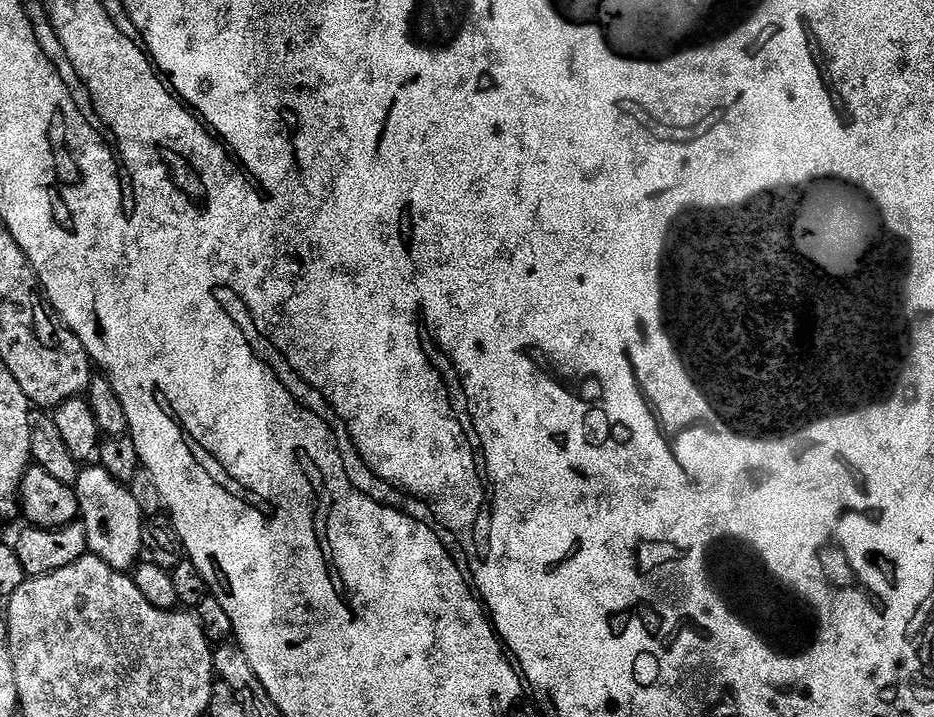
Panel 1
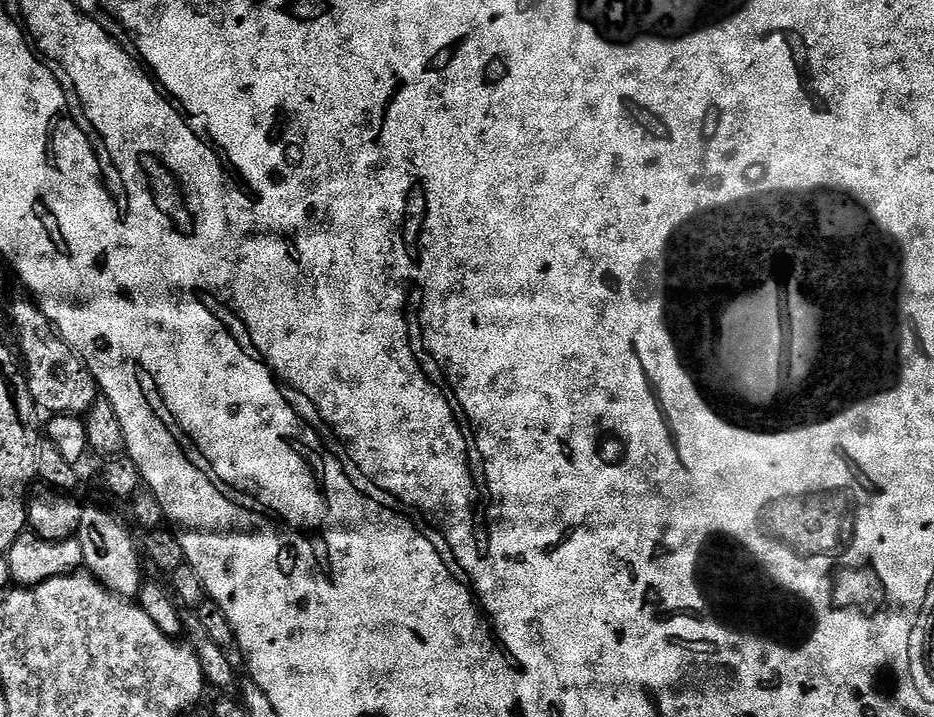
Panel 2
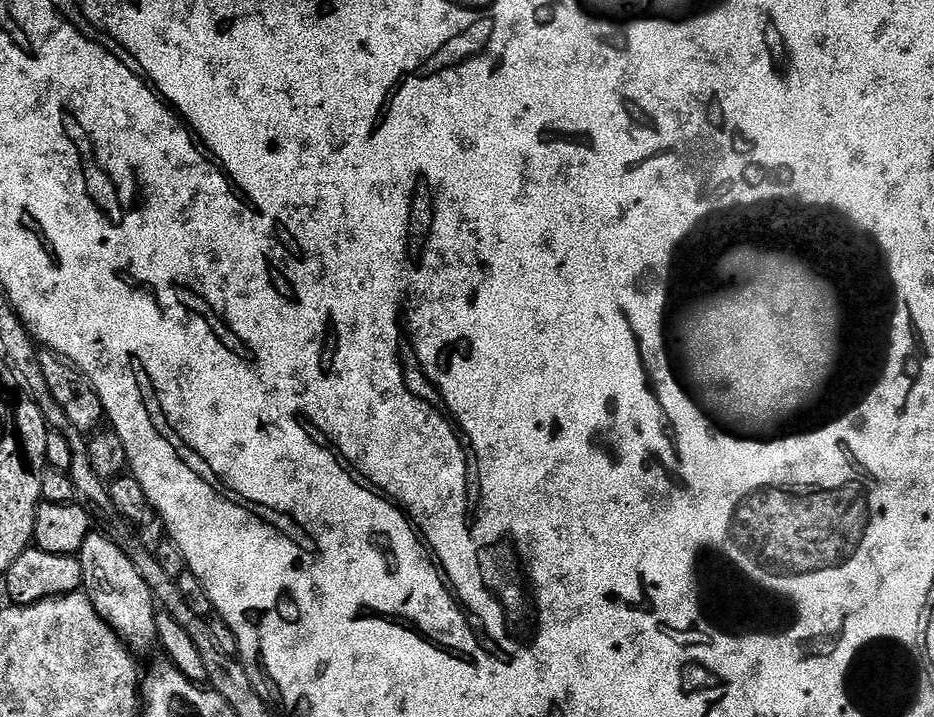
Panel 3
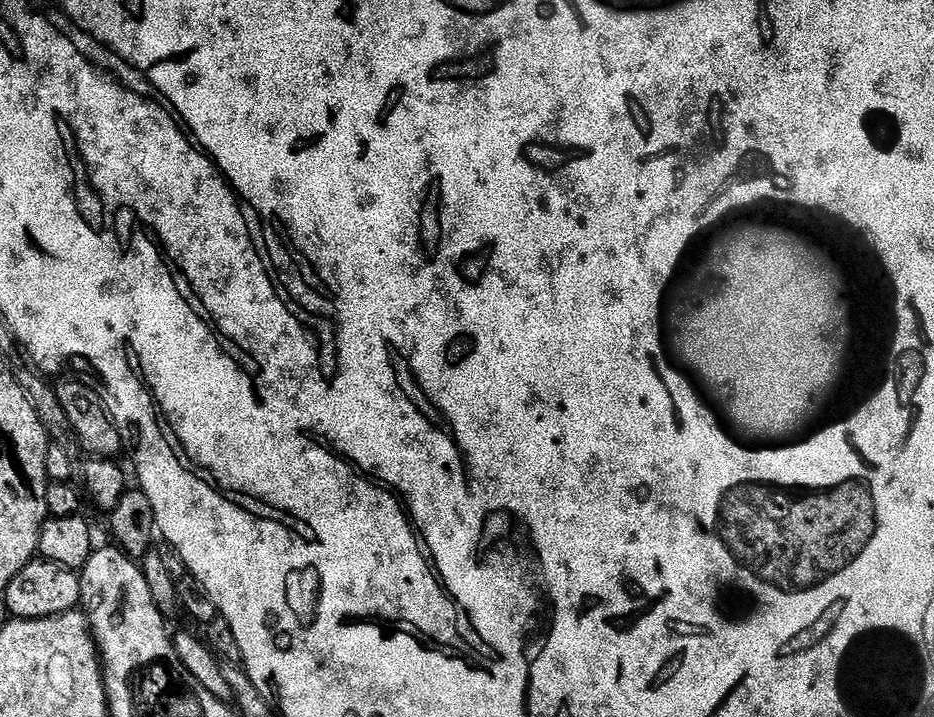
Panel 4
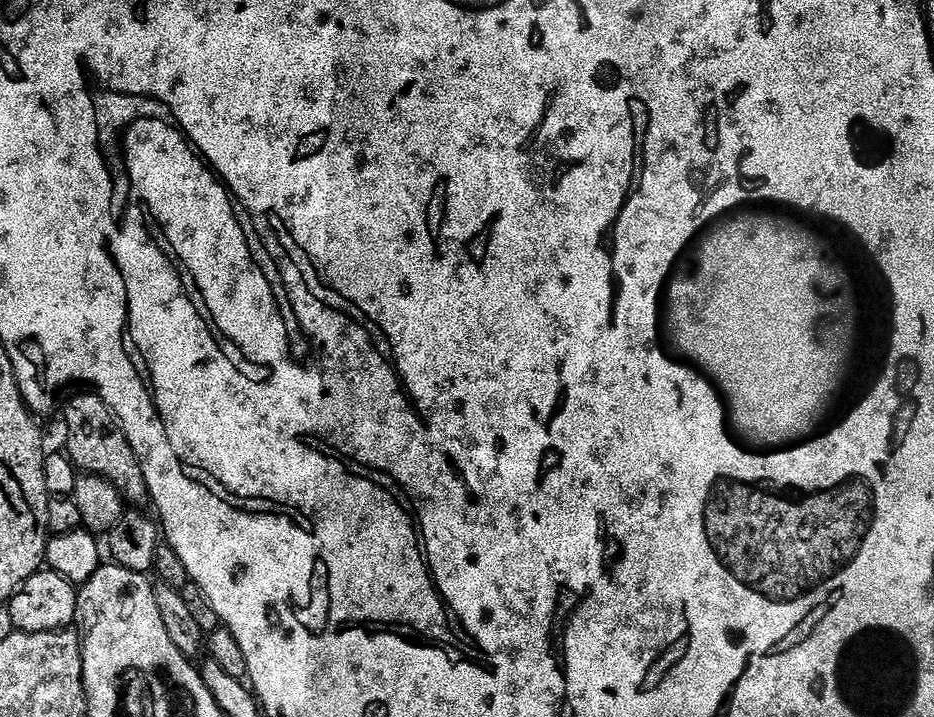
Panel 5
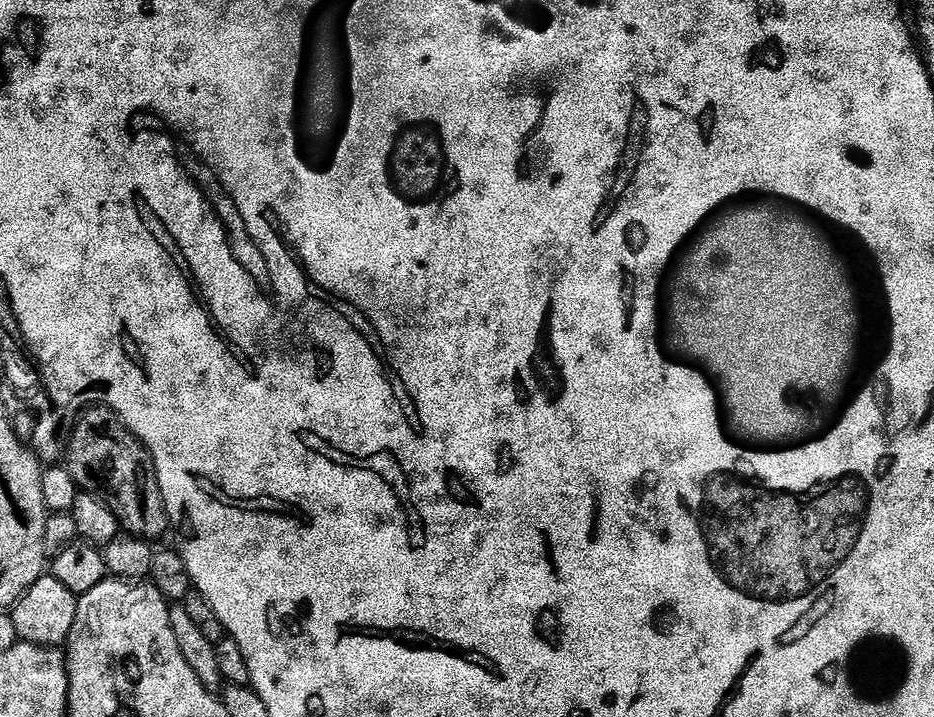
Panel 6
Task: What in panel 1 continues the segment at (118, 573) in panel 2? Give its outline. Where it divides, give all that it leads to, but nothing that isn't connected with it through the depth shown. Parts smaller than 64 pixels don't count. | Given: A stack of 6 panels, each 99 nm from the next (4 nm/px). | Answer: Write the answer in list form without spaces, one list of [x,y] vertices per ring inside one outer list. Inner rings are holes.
[[[84,466],[76,483],[76,497],[80,507],[79,519],[82,521],[88,539],[88,551],[102,558],[115,572],[127,573],[135,569],[141,559],[142,530],[145,516],[138,510],[138,501],[134,499],[131,487],[120,484],[106,470],[99,466]]]

